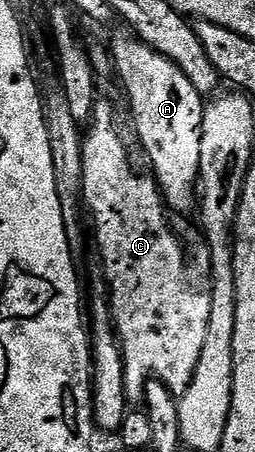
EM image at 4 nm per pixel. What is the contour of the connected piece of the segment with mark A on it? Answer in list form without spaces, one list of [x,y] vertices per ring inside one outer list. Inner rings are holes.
[[[138,37],[115,38],[109,45],[114,73],[119,73],[127,89],[135,134],[151,161],[150,173],[159,183],[163,201],[172,211],[191,210],[197,206],[197,183],[201,164],[204,95],[189,84],[189,76],[165,56],[149,48]],[[175,209],[175,210],[174,210]]]

